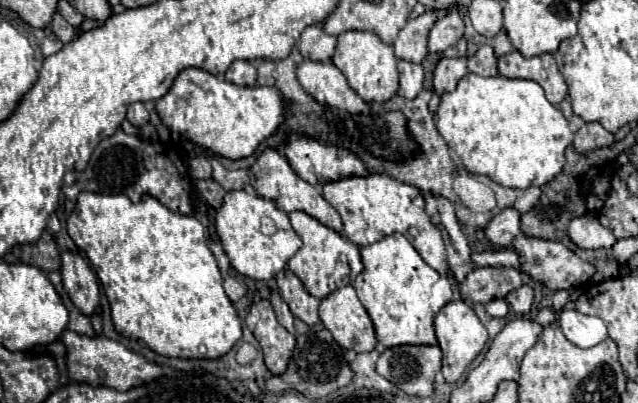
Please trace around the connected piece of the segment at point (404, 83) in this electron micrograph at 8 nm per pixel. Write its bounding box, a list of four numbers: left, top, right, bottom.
[397,62,423,100]

